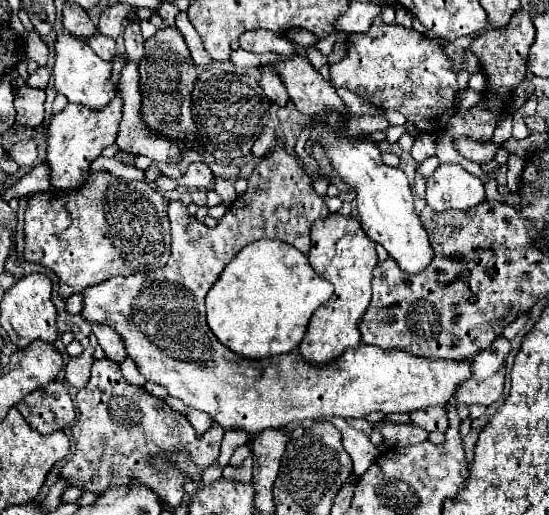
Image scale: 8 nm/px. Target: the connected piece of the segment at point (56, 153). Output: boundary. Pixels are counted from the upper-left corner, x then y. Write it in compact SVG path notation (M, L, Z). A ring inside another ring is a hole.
M115 96L103 110L93 112L85 106L71 106L73 110L65 108L57 116L51 118L47 126L47 166L51 178L51 192L69 192L77 190L85 184L89 176L89 166L95 158L101 156L103 148L111 146L117 138L117 126L121 122L121 96Z

